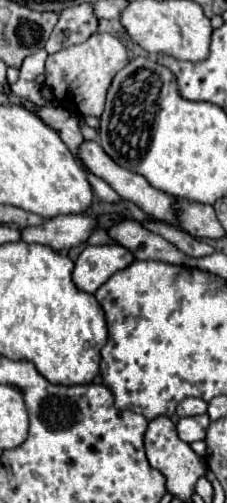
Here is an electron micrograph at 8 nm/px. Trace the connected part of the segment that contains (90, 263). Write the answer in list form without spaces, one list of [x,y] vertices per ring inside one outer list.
[[[88,245],[72,271],[72,281],[78,289],[86,293],[96,293],[96,289],[106,283],[116,271],[126,269],[136,257],[128,253],[122,245]]]

